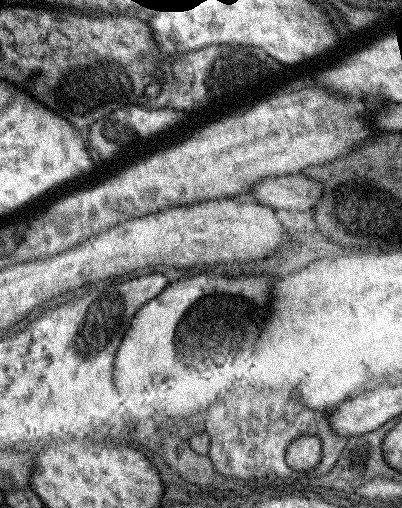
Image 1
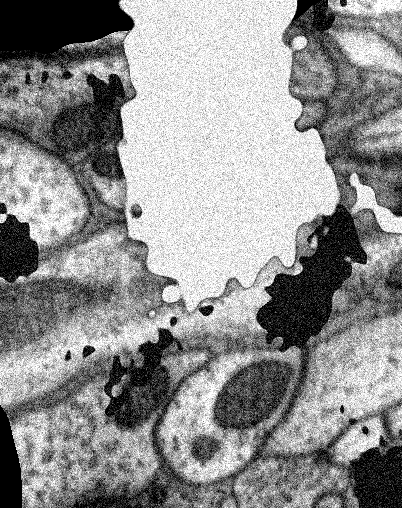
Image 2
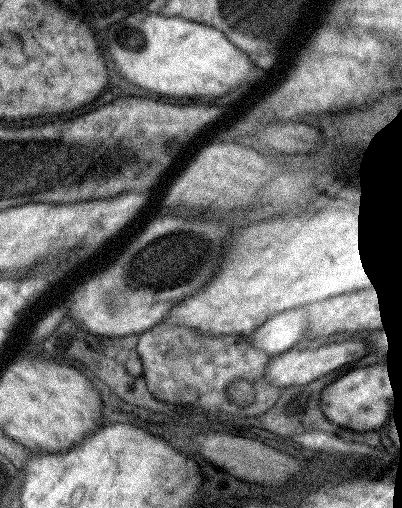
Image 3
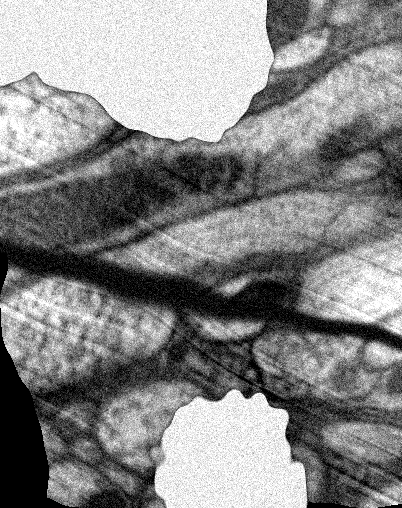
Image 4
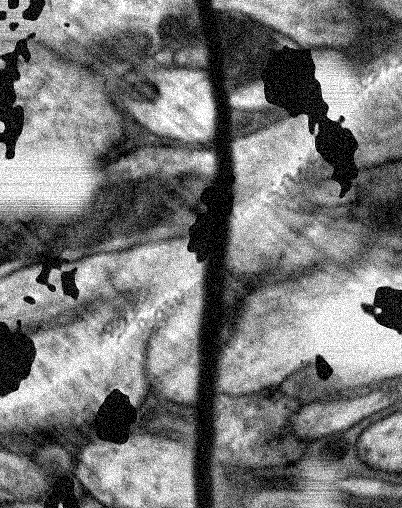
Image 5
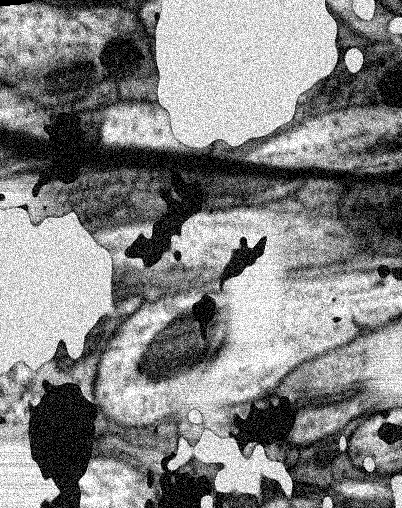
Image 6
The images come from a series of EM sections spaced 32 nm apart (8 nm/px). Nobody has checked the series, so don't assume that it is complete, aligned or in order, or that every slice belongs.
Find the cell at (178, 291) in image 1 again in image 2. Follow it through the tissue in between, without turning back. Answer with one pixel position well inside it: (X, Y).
(220, 416)

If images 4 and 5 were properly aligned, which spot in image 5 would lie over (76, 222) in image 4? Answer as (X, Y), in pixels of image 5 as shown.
(67, 229)

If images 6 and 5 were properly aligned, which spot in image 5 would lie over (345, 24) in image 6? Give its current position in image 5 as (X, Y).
(378, 5)

